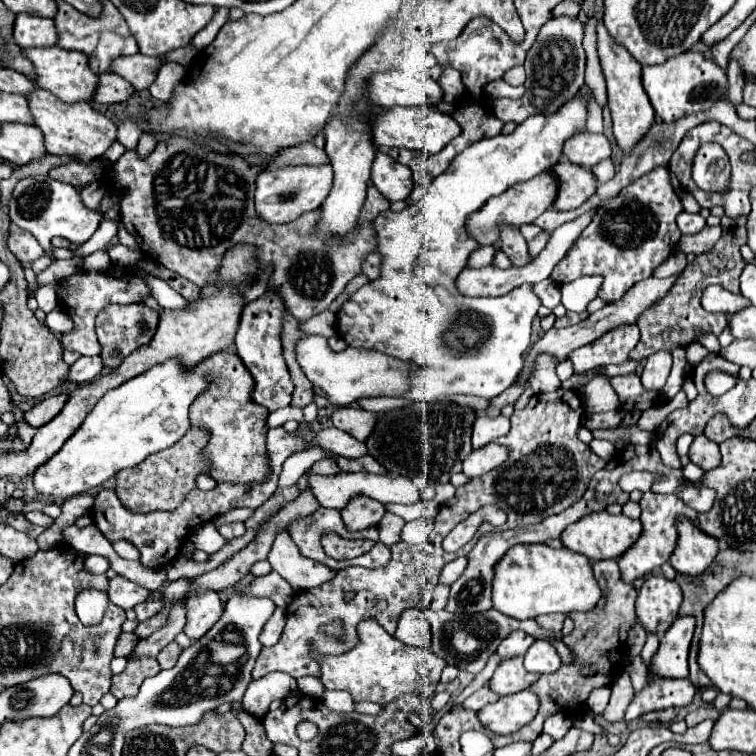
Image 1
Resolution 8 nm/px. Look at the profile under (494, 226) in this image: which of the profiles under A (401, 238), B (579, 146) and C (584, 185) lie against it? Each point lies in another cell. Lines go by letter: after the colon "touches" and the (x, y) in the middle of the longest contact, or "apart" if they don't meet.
A: touches (491, 197)
B: apart
C: touches (556, 186)

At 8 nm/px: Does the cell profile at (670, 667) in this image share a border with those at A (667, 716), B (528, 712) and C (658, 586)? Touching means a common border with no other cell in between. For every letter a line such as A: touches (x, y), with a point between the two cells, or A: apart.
A: apart
B: apart
C: touches (668, 628)

